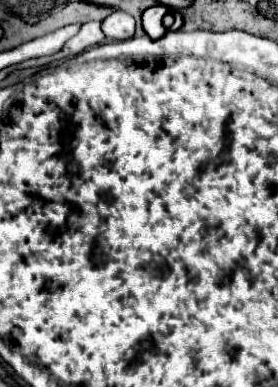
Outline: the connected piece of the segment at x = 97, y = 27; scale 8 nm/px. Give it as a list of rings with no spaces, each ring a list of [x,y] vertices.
[[[85,22],[81,24],[79,32],[67,40],[67,44],[53,56],[45,56],[41,58],[35,58],[35,60],[27,60],[23,64],[19,64],[19,68],[33,68],[43,67],[45,64],[51,64],[51,62],[57,62],[67,58],[67,56],[75,56],[75,54],[81,54],[83,50],[91,48],[91,46],[97,46],[105,40],[105,34],[101,30],[101,22]]]

